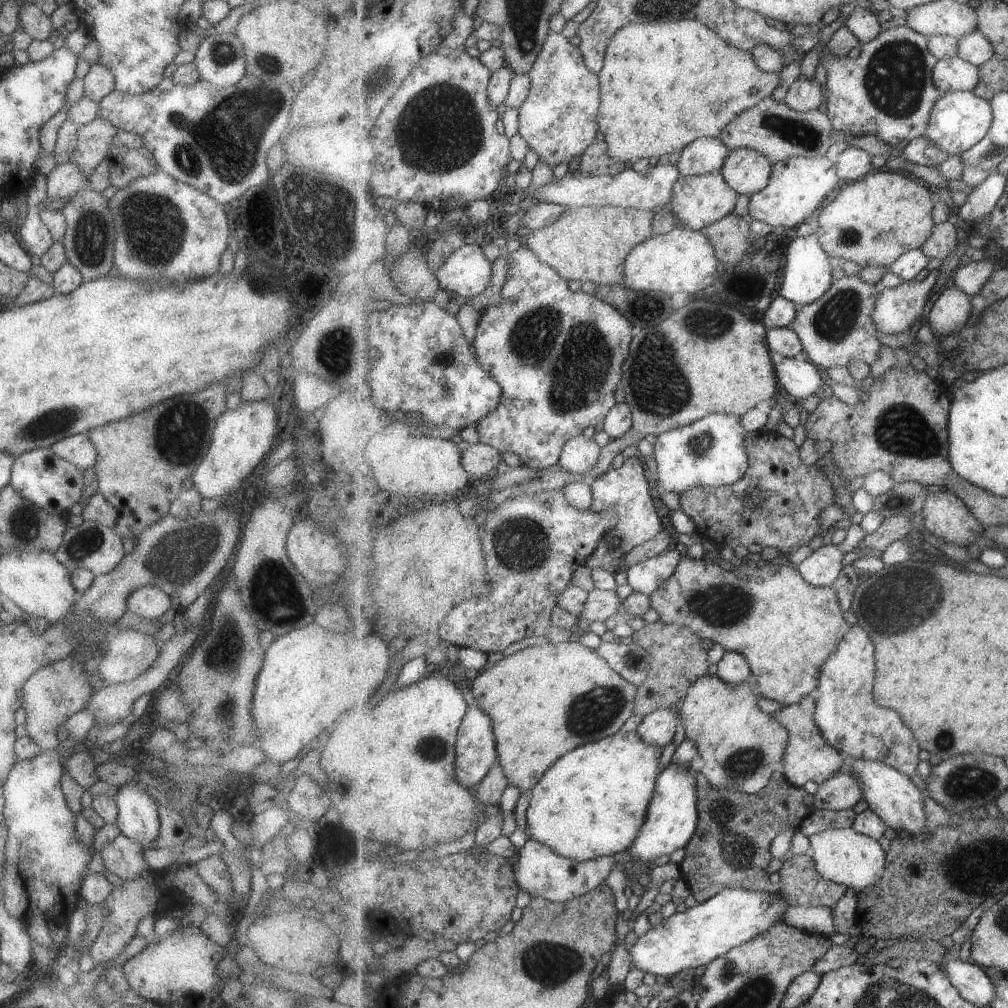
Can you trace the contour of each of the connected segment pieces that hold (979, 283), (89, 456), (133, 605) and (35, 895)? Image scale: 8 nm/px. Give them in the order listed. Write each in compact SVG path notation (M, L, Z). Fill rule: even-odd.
M982 259L966 266L959 266L952 283L954 287L973 297L981 293L982 287L994 272L993 264L987 259Z
M85 433L75 434L71 437L56 441L50 450L62 460L72 463L79 471L95 465L97 456L95 448L86 438Z
M143 586L131 592L126 601L127 611L151 621L159 619L168 609L168 597L151 586Z
M57 750L42 752L30 760L17 760L7 774L3 791L3 820L7 829L3 860L4 874L1 882L3 903L9 914L27 922L28 918L40 912L45 922L51 922L58 929L65 929L67 917L77 901L81 900L80 883L86 874L85 866L91 856L98 852L104 843L120 835L116 824L105 823L101 831L95 834L94 842L89 846L81 845L74 834L74 815L69 811L60 788L61 774L64 770Z

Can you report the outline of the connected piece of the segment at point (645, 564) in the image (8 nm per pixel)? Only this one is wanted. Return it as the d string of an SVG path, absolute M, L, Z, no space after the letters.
M667 550L638 564L625 566L628 584L634 591L650 596L671 579L678 570L682 558L683 554L679 550Z

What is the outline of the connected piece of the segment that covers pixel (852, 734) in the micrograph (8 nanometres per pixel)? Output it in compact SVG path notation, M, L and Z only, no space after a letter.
M859 625L847 632L820 670L815 693L814 720L831 747L846 758L886 763L909 777L918 775L922 748L895 710L881 707L874 698L875 644Z

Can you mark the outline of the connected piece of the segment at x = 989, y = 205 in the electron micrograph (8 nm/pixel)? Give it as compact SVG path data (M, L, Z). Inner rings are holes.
M993 166L989 169L987 180L967 193L969 198L966 198L963 206L958 209L958 216L962 221L977 223L977 232L968 239L970 248L981 249L990 241L989 217L1006 184L1005 175L998 172L997 166Z

